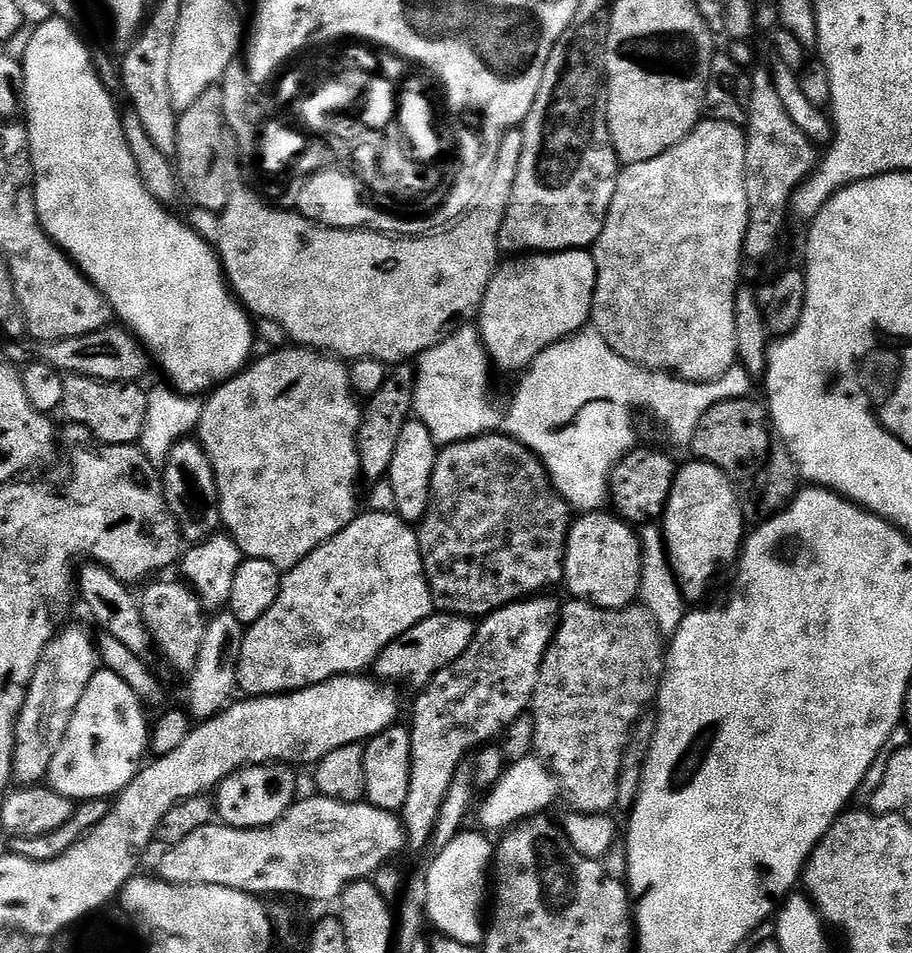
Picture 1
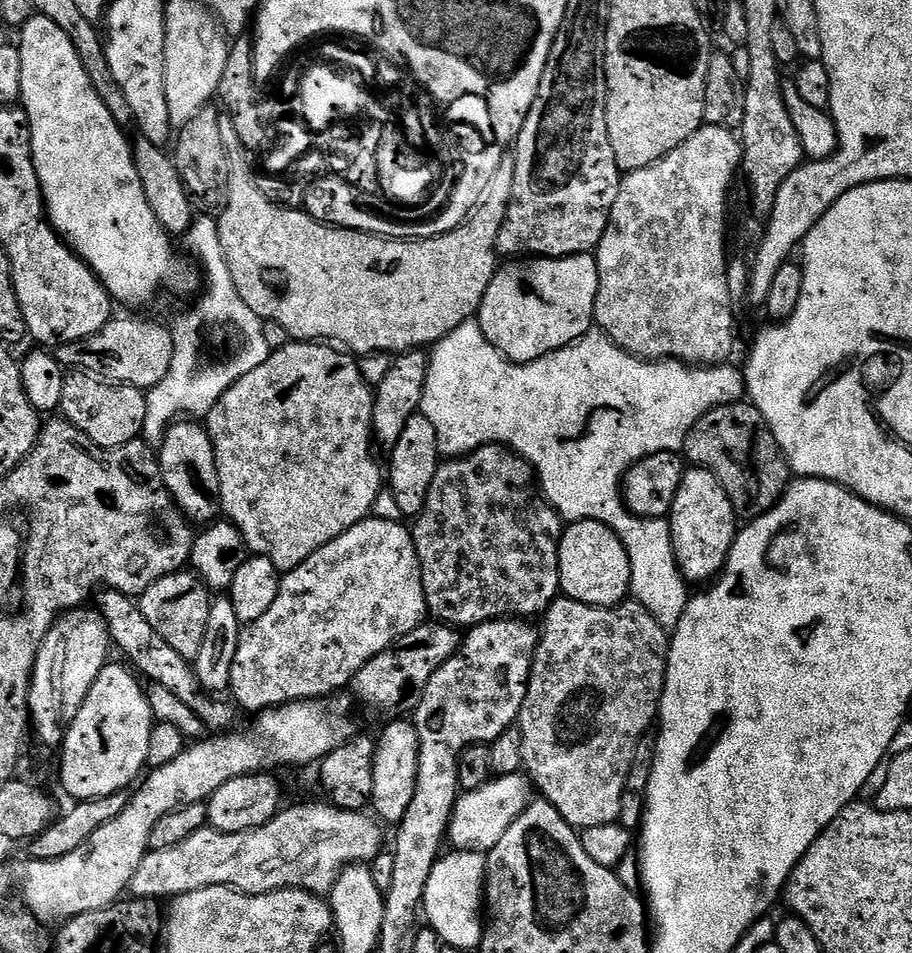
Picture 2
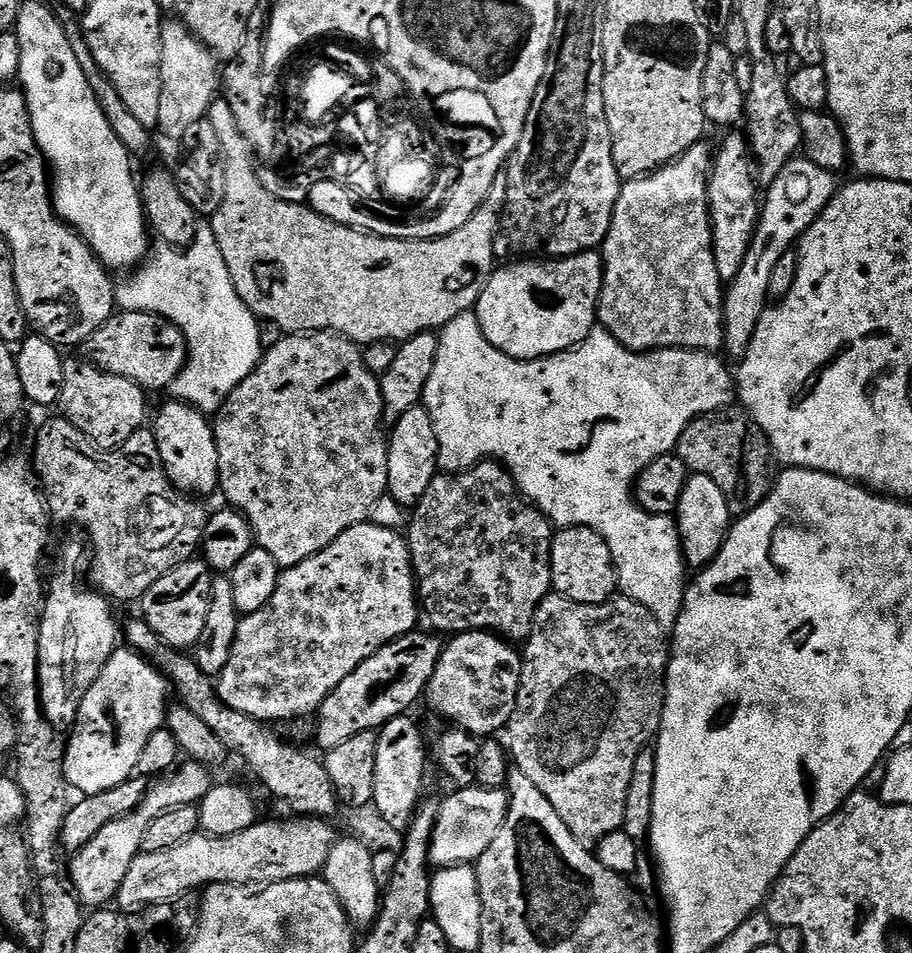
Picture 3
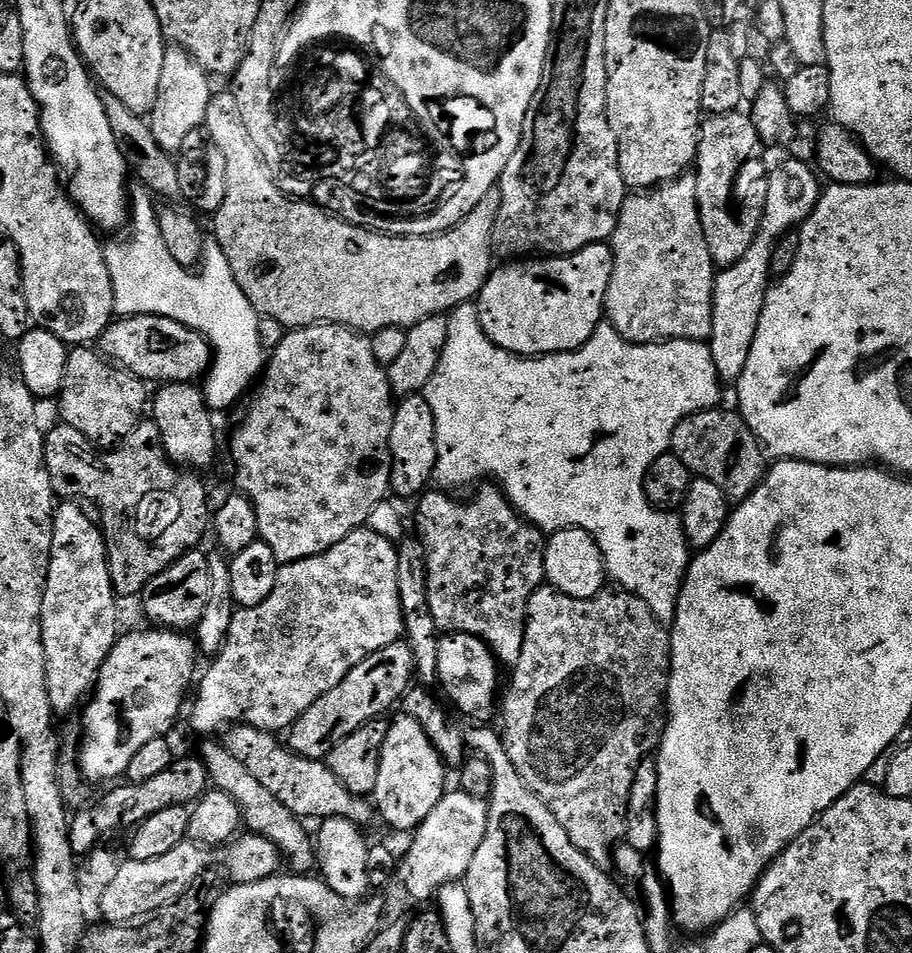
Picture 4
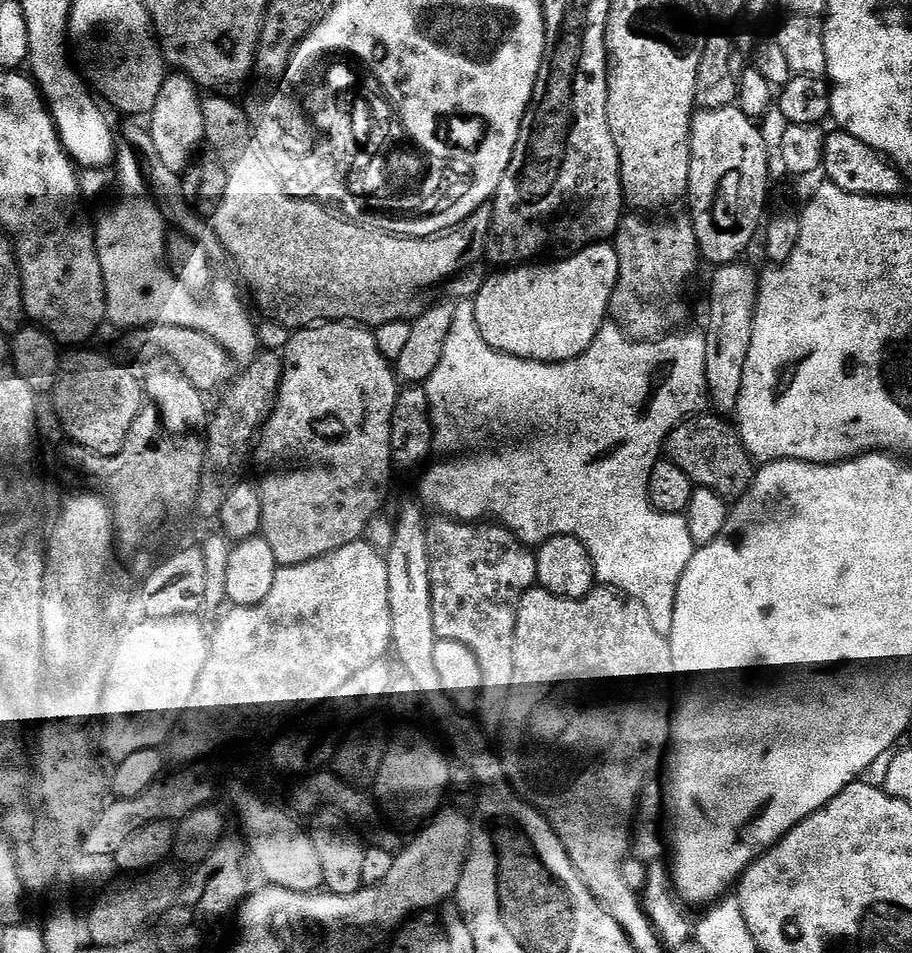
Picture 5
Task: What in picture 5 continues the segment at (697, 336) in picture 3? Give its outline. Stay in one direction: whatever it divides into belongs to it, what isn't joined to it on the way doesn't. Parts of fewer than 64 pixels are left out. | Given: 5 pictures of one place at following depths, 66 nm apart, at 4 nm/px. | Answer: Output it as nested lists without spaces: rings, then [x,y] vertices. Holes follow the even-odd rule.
[[[644,214],[625,215],[616,228],[614,237],[614,247],[618,254],[618,282],[612,295],[610,316],[632,339],[645,342],[651,342],[683,325],[680,323],[688,316],[684,287],[695,274],[696,267],[702,264],[700,243],[687,215],[680,216],[677,220],[656,219],[660,218],[649,218]]]

